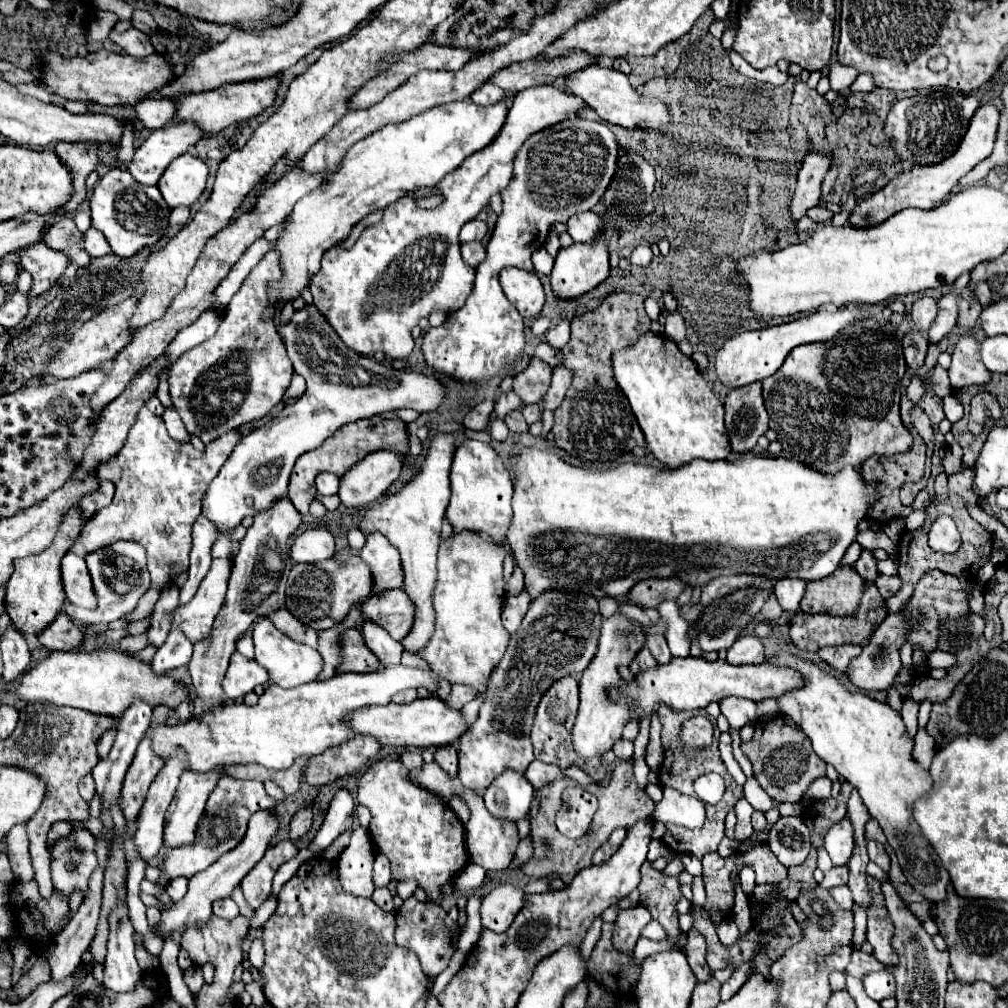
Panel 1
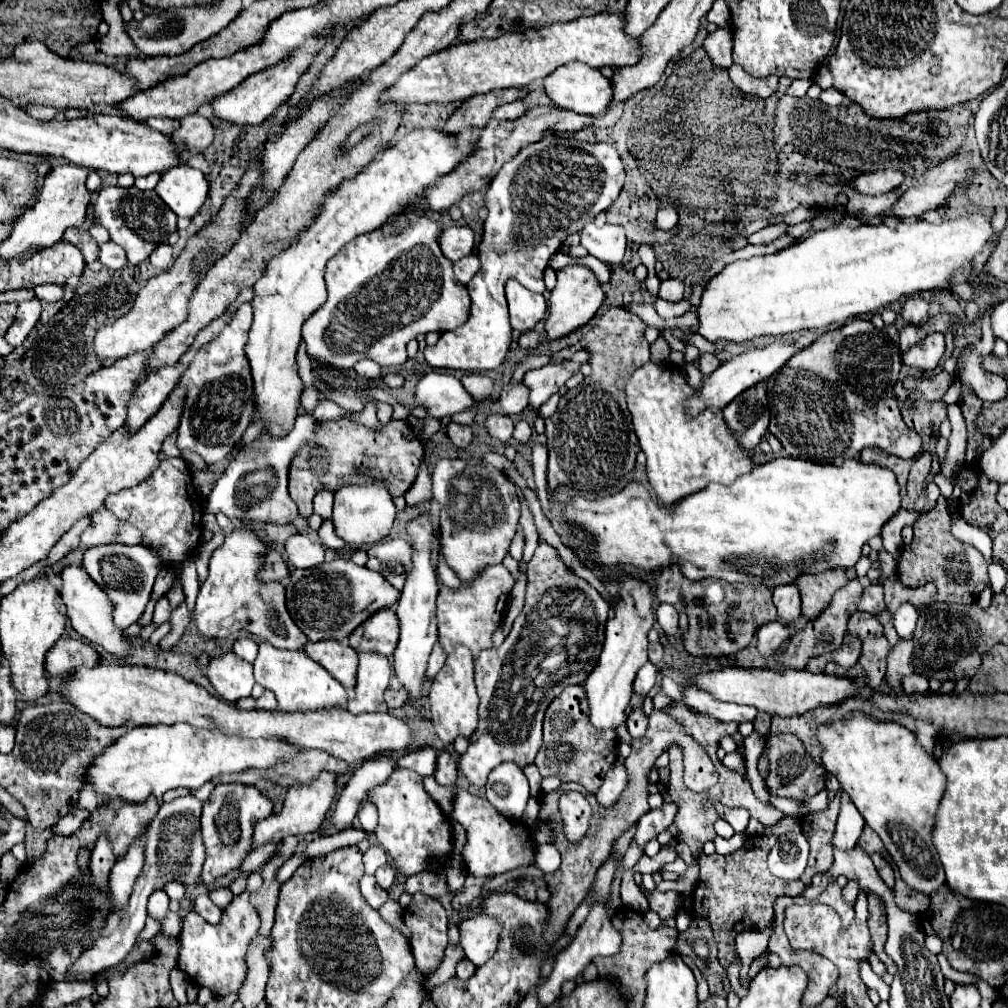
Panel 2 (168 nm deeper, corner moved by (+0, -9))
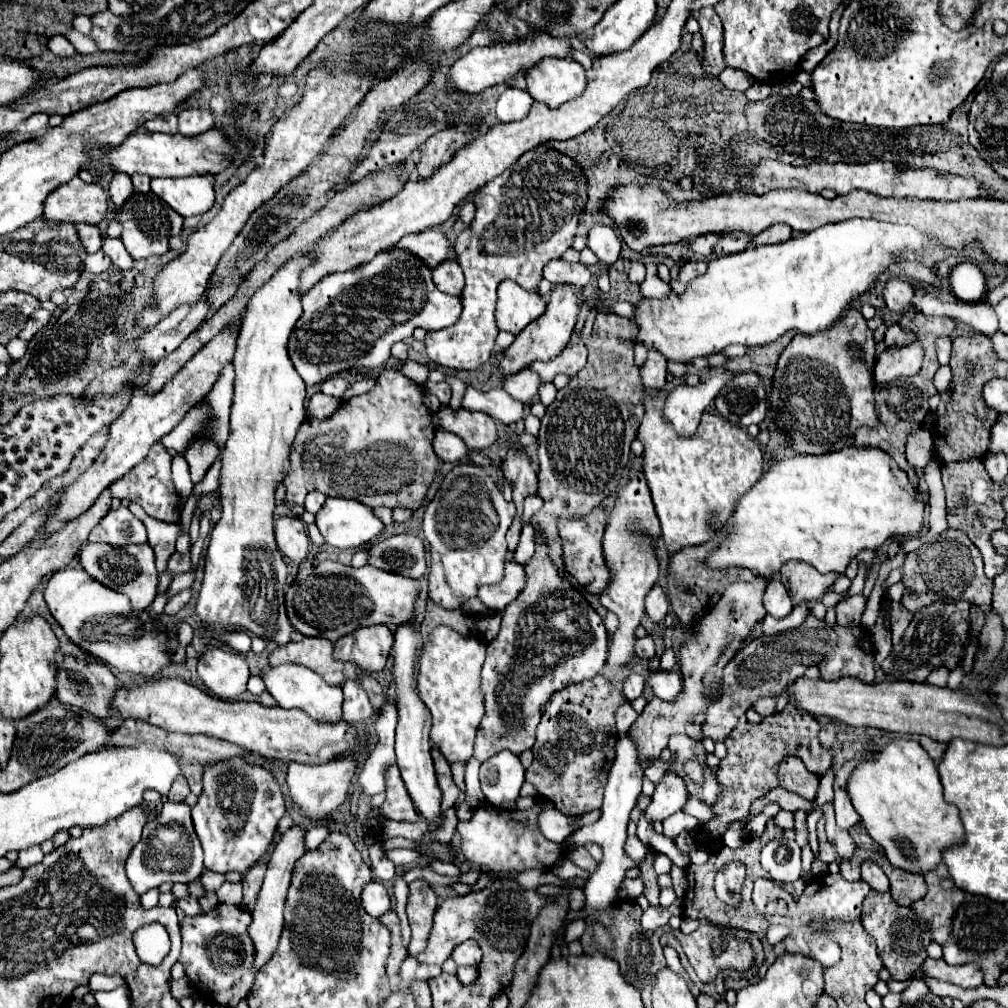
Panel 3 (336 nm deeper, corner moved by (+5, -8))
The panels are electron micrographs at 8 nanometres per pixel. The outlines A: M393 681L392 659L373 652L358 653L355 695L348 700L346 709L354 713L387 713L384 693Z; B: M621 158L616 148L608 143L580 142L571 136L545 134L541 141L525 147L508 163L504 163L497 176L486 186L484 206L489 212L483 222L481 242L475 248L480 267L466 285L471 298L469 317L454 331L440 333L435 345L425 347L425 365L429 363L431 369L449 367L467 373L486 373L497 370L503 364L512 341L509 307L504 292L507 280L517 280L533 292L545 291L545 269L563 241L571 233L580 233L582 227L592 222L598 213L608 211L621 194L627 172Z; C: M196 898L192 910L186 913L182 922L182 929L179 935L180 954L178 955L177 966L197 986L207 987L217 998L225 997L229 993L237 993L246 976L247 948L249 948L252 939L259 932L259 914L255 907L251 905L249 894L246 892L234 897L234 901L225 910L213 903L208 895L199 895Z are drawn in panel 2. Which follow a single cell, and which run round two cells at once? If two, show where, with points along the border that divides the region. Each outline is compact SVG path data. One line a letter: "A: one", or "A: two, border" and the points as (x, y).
A: one
B: one
C: two, border (192, 910), (195, 910), (209, 923), (213, 924), (219, 921), (223, 910)

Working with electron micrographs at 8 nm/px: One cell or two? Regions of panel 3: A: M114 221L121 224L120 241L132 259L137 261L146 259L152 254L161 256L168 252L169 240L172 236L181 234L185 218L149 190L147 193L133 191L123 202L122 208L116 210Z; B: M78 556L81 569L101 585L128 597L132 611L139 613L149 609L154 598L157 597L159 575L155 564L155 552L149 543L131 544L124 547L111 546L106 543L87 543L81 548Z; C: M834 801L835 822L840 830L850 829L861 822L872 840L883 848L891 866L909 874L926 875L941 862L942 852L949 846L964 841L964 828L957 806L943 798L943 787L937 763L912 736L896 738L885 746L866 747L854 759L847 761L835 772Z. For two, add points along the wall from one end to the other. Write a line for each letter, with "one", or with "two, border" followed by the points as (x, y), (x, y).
A: one
B: one
C: two, border (872, 748), (851, 769), (845, 783), (847, 796), (861, 820)

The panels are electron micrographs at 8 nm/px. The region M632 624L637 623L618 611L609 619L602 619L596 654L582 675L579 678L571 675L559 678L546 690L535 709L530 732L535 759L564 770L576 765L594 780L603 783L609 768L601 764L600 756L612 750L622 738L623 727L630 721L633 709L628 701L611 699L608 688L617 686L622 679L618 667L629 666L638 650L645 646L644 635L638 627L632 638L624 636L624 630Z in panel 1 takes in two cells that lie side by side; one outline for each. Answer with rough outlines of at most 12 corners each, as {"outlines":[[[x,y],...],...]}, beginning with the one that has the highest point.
{"outlines":[[[618,611],[602,619],[596,654],[579,677],[570,739],[580,758],[600,757],[622,738],[633,706],[611,699],[645,646]],[[579,678],[553,682],[535,709],[534,758],[580,767],[603,783],[600,757],[580,758],[570,731],[580,704]]]}

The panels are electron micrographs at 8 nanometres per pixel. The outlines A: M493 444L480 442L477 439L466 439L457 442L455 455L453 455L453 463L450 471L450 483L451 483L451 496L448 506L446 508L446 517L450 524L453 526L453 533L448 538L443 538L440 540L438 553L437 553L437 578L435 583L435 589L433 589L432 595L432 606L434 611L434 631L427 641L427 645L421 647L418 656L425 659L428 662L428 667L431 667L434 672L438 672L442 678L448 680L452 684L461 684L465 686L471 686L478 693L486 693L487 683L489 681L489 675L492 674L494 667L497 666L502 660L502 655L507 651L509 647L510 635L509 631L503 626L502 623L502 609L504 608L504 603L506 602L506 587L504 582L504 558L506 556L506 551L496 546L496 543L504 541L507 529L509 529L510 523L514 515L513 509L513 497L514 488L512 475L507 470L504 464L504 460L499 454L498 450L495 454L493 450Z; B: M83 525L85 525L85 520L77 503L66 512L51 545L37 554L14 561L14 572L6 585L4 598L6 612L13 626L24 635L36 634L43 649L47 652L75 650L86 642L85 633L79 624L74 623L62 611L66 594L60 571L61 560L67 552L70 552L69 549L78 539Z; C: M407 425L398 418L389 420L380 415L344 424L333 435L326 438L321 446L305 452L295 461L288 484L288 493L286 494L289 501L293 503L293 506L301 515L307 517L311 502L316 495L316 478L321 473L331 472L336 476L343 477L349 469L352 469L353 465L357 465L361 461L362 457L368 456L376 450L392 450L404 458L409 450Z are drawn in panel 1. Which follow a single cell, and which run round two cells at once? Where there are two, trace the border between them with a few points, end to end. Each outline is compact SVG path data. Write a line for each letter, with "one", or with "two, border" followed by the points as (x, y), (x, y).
A: two, border (454, 532), (471, 529), (486, 535), (495, 543)
B: two, border (61, 611), (48, 623), (36, 634)
C: one

